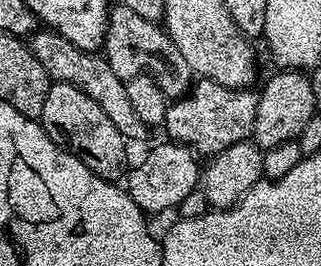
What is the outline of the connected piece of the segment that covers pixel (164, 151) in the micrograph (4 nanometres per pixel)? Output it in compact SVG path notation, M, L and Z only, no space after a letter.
M163 141L150 147L148 155L126 174L126 189L130 200L134 200L134 204L138 204L138 208L148 216L160 214L163 210L175 211L182 200L186 200L186 196L197 189L202 178L202 162L193 151L181 142Z

